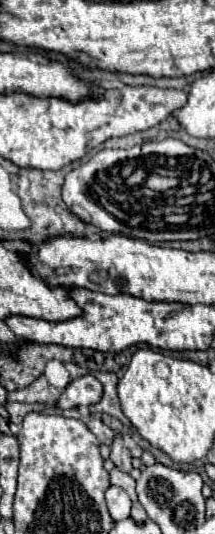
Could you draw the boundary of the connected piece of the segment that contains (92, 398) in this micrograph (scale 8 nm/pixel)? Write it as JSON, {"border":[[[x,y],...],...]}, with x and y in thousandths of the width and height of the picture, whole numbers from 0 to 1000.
{"border":[[[386,702],[367,710],[340,710],[302,736],[284,740],[265,762],[284,766],[330,766],[330,762],[414,762],[460,755],[479,743],[479,721],[460,710],[442,710],[433,702]]]}

